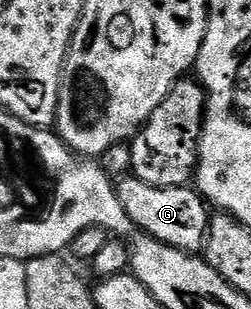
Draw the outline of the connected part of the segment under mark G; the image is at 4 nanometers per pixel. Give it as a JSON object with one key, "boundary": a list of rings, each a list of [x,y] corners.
{"boundary":[[[133,177],[119,178],[116,190],[120,205],[124,205],[124,213],[128,213],[137,230],[181,251],[198,253],[203,250],[208,230],[208,207],[197,190],[189,186],[157,187]]]}

